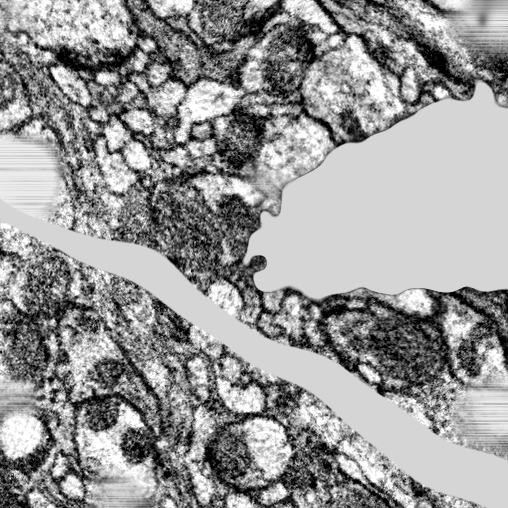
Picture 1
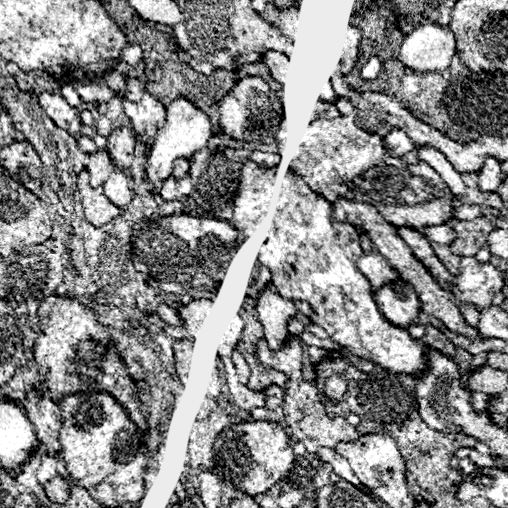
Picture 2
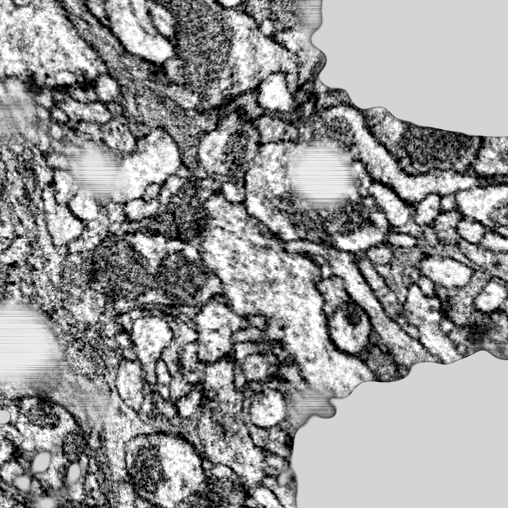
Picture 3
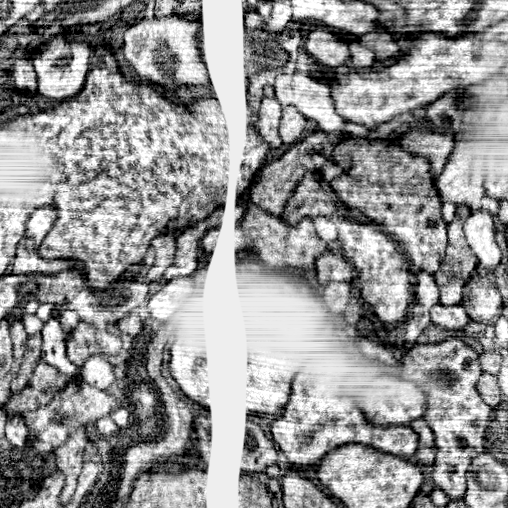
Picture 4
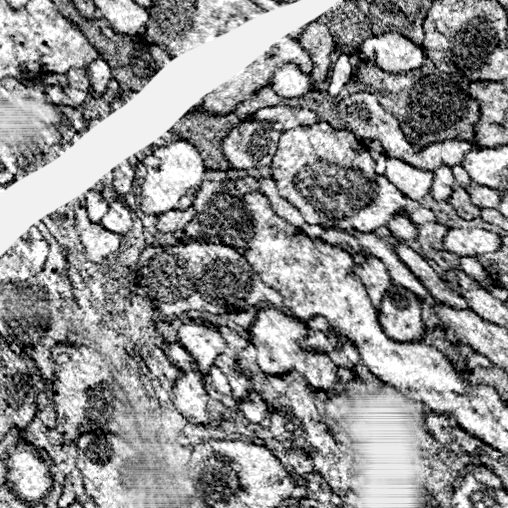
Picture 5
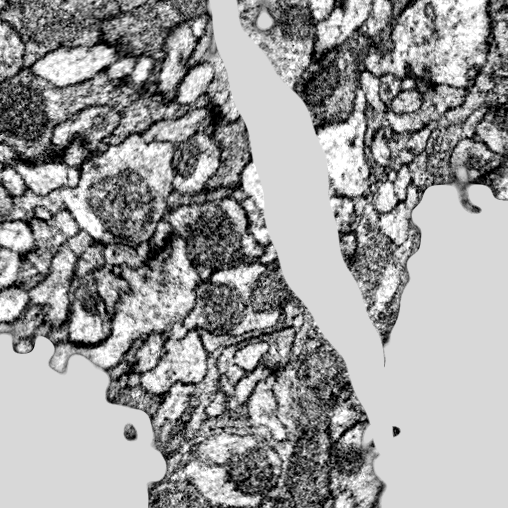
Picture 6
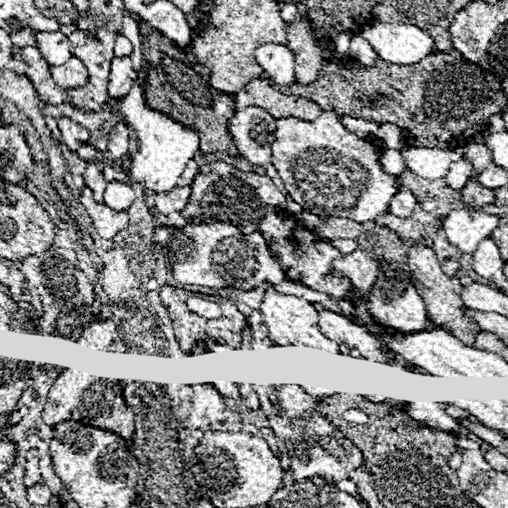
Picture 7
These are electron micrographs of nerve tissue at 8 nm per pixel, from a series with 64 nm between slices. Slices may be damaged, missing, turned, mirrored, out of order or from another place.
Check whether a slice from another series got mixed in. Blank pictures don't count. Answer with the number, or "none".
4

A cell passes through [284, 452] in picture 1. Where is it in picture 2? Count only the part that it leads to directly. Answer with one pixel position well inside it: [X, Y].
[253, 457]

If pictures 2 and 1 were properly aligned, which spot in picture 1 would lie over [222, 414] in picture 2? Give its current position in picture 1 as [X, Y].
[216, 417]

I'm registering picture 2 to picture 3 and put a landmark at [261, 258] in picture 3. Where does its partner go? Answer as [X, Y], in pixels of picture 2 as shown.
[301, 237]

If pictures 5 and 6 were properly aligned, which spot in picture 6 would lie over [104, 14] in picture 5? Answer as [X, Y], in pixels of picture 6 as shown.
[358, 24]

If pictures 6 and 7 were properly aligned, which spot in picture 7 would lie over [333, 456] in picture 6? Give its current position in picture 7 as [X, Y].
[130, 456]

